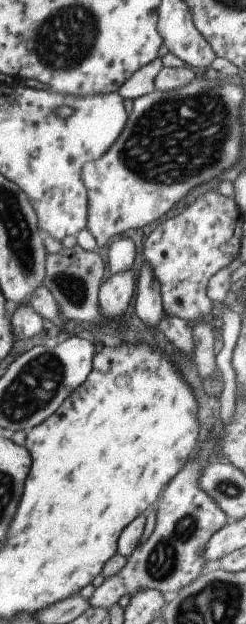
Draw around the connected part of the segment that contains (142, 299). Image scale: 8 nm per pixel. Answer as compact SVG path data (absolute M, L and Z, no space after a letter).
M143 259L140 275L137 278L135 297L136 313L145 325L157 326L164 315L163 301L159 283L155 281L149 263Z

